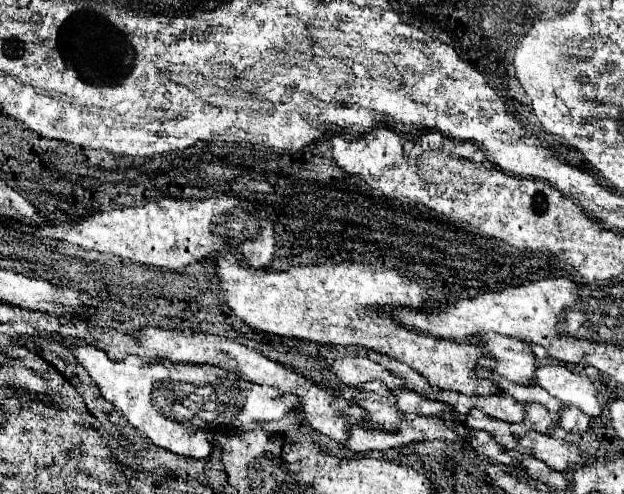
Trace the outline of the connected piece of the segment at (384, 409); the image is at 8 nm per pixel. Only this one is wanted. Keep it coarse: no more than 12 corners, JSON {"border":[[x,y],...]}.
{"border":[[378,381],[358,385],[348,403],[364,411],[368,429],[394,433],[404,415]]}

